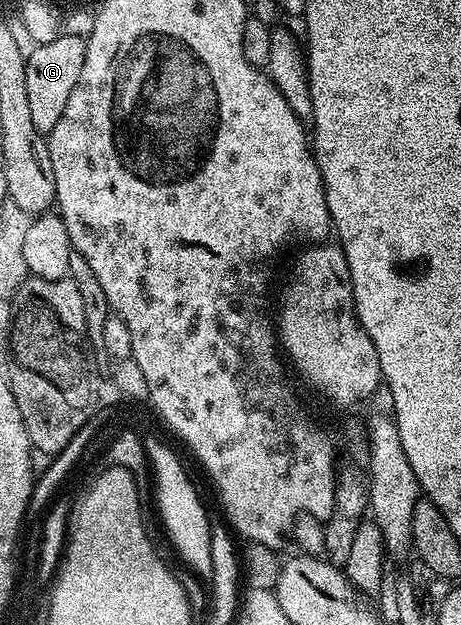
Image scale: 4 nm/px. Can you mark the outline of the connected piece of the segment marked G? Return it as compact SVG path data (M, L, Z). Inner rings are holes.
M63 32L56 39L43 45L35 44L34 50L26 57L26 82L28 83L28 108L32 114L32 123L36 131L49 135L52 127L64 115L64 107L68 104L68 95L76 87L80 79L80 70L84 67L86 54L86 38Z

